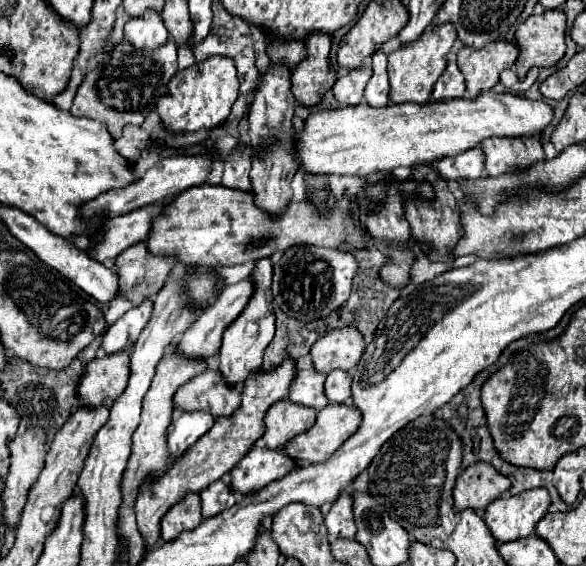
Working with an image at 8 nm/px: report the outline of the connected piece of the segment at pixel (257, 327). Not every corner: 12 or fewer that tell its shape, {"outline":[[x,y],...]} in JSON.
{"outline":[[254,262],[254,296],[222,338],[228,386],[260,372],[274,328],[272,264]]}

